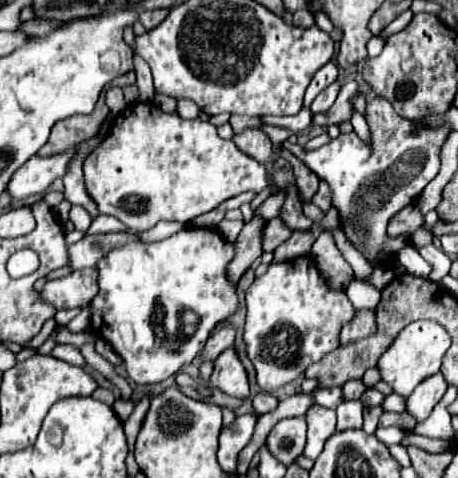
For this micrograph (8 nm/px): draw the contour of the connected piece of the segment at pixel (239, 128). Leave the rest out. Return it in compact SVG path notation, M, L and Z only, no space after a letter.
M232 115L230 123L232 123L236 133L242 133L244 129L252 129L252 127L260 127L262 125L260 119L256 119L256 117L240 117L240 115Z

